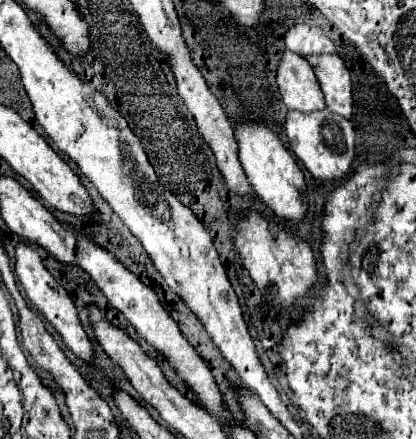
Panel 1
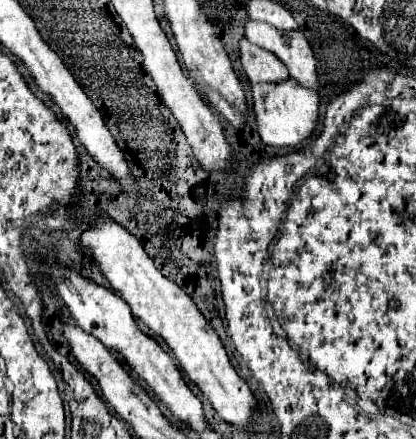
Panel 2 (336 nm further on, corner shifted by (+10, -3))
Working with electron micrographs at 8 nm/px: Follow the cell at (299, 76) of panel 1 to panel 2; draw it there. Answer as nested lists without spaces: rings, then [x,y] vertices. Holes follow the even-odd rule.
[[[248,40],[240,42],[240,60],[252,84],[278,84],[290,78],[286,66],[282,66],[274,54],[250,44]]]

